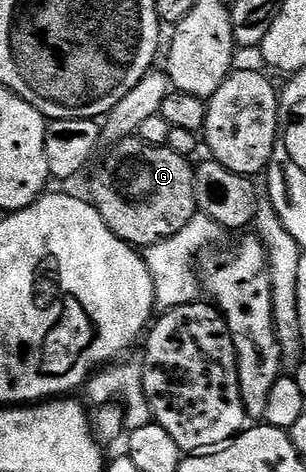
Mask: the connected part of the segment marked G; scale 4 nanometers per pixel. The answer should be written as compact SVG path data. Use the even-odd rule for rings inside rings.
M138 135L116 141L112 148L101 172L93 176L91 203L99 210L103 222L107 222L107 226L120 240L138 250L150 248L171 234L179 234L179 230L183 230L183 226L187 226L187 222L191 222L191 218L198 215L193 181L194 165L167 146L144 144Z

